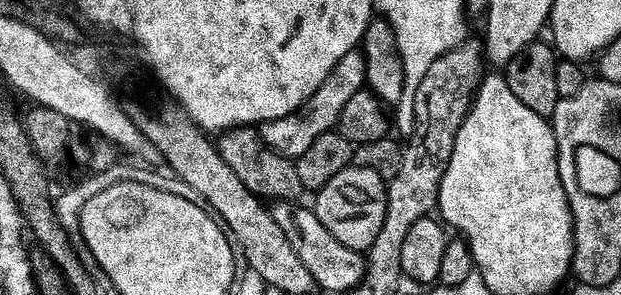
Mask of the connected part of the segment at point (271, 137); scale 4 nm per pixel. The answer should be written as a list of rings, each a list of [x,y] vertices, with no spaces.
[[[359,49],[346,52],[346,56],[338,60],[326,80],[322,80],[320,87],[296,113],[288,114],[285,118],[275,118],[273,122],[265,122],[259,127],[258,133],[264,139],[265,146],[283,158],[300,158],[302,152],[306,152],[306,148],[318,140],[318,136],[329,133],[339,123],[342,108],[346,108],[348,101],[365,89],[367,73],[368,63],[364,61],[363,53]]]

